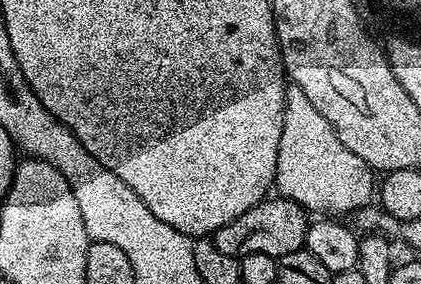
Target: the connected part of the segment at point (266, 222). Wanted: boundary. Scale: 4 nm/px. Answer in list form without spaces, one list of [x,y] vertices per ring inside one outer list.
[[[274,194],[252,206],[252,210],[244,210],[240,218],[232,218],[228,226],[220,226],[212,239],[224,254],[239,258],[244,254],[268,254],[277,257],[292,254],[292,250],[300,250],[306,242],[306,231],[311,223],[306,217],[306,211],[307,209],[295,200]]]

